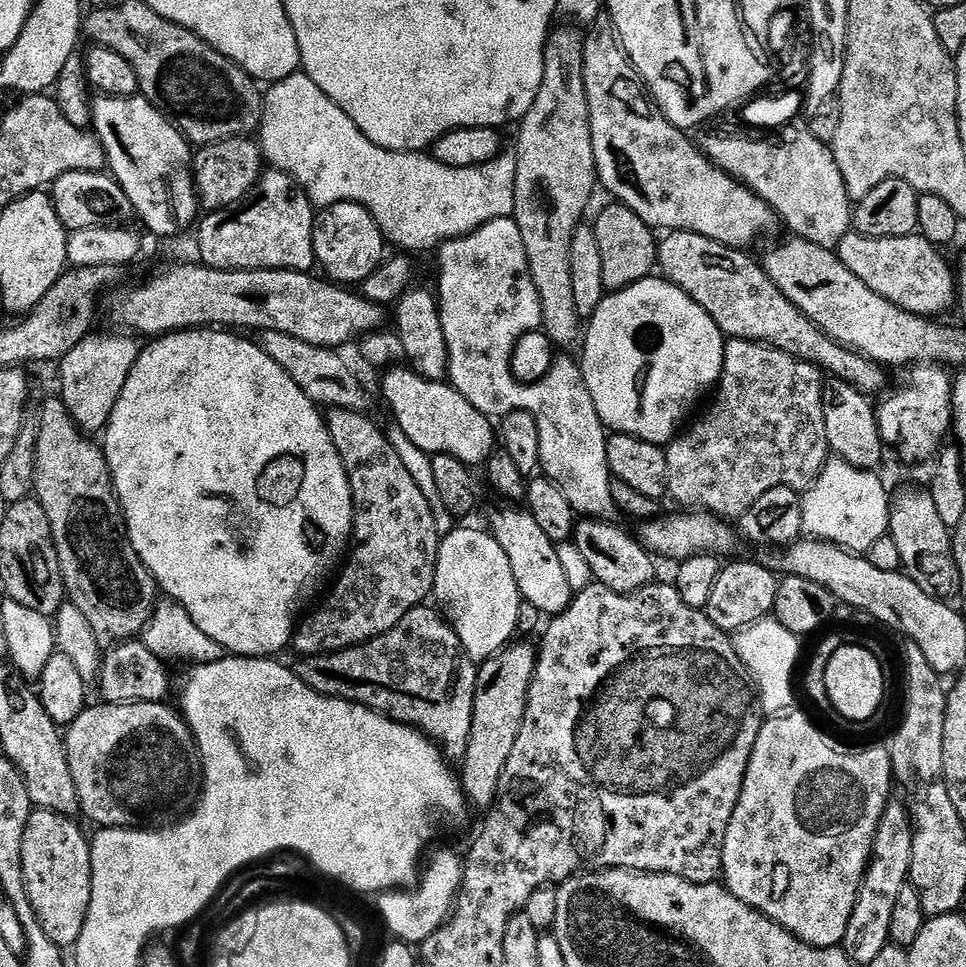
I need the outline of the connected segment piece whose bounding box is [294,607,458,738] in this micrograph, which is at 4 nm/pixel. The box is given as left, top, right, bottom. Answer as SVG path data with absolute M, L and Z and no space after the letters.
M429 608L401 611L397 624L389 623L372 639L352 648L323 652L321 656L300 656L294 664L297 678L324 696L361 704L436 738L448 720L448 711L454 708L458 660L448 649L450 629L447 623Z

